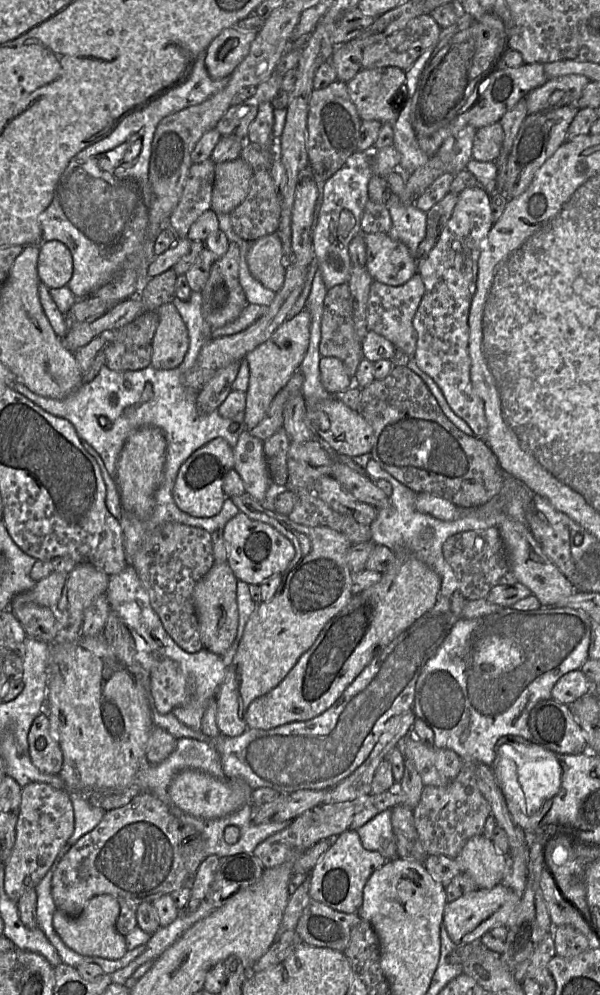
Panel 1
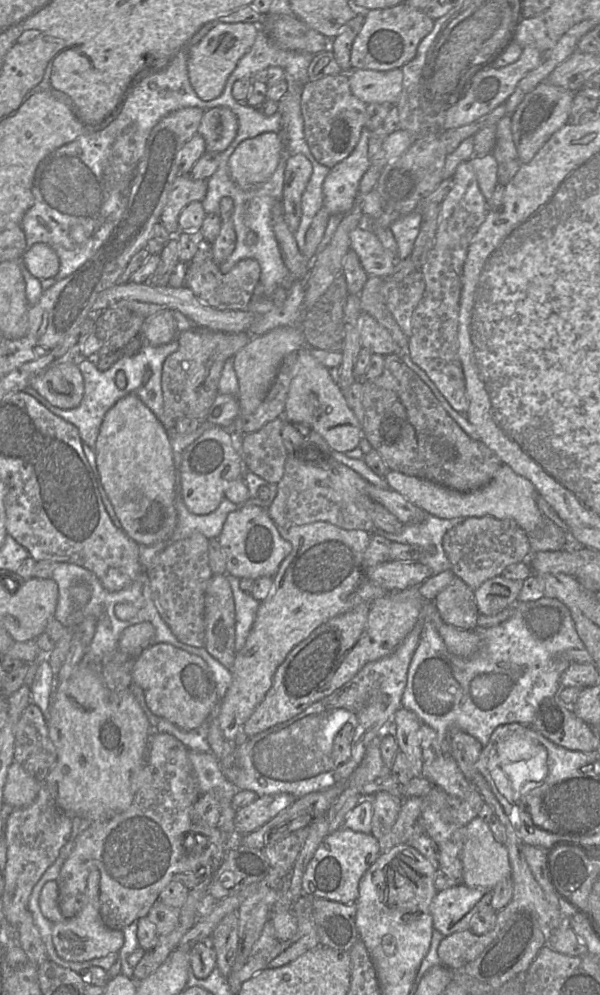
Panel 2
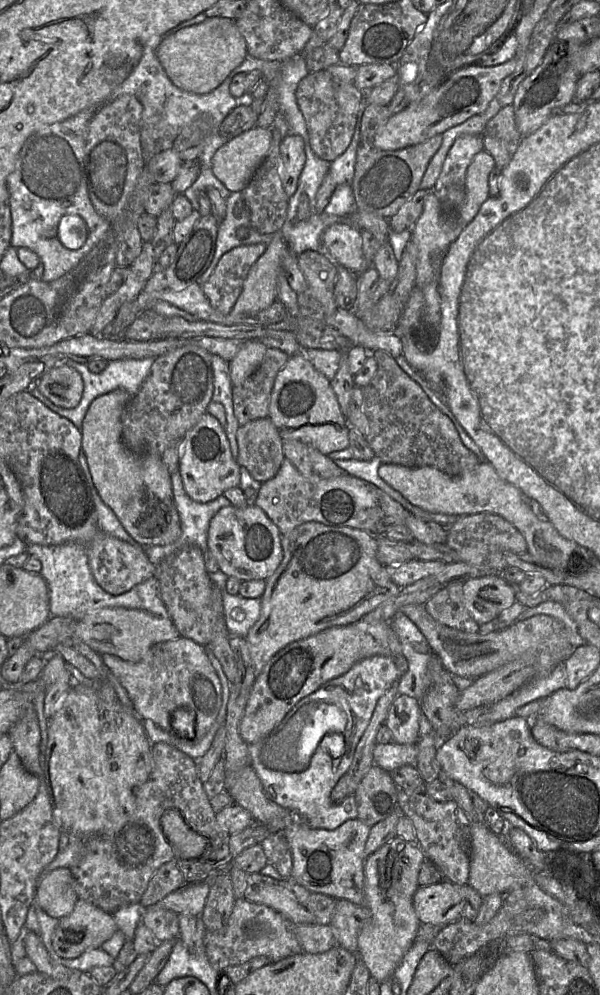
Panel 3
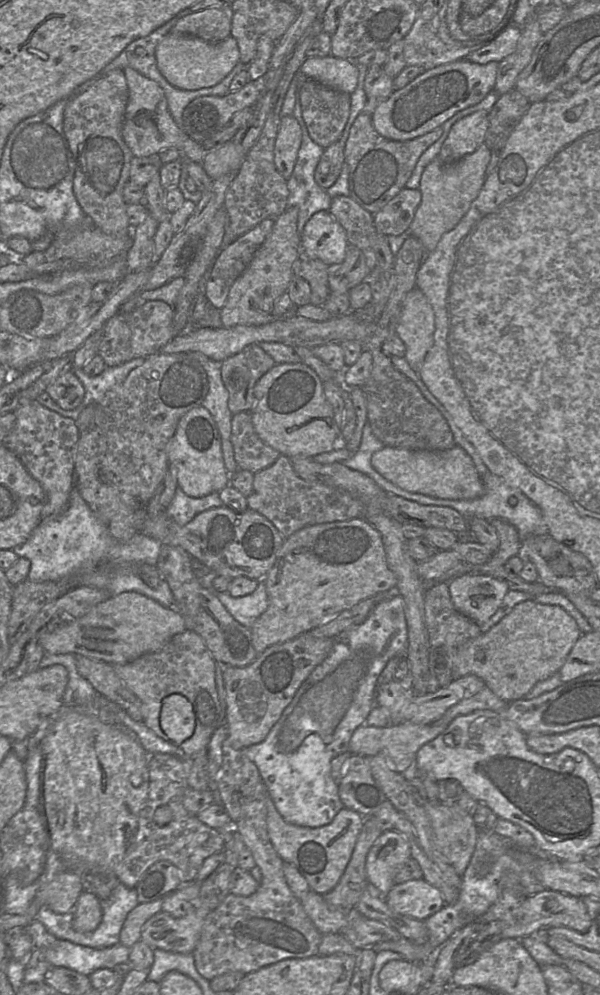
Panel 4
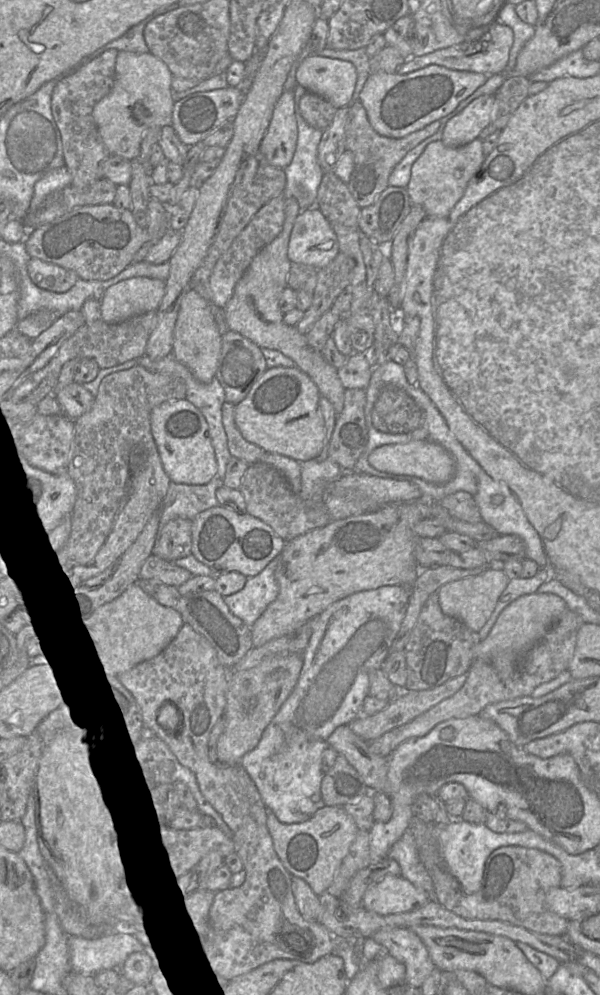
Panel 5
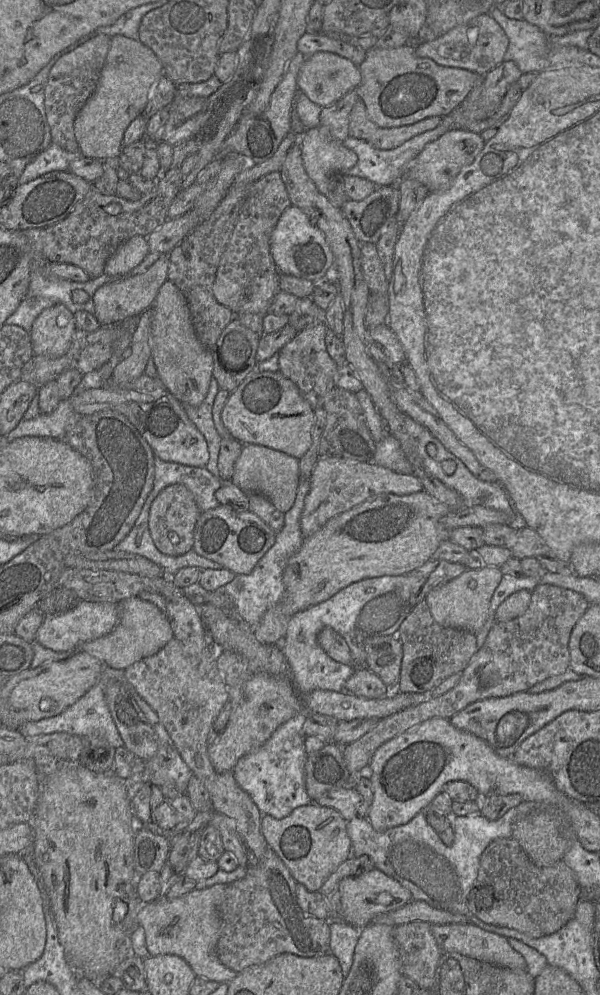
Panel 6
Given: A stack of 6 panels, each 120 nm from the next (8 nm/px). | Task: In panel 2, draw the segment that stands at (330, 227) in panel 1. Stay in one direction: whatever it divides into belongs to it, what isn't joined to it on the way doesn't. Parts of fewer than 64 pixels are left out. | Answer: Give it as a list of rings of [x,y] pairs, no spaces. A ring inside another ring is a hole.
[[[363,127],[351,154],[330,168],[323,183],[323,207],[328,214],[347,214],[354,206],[360,181],[370,166],[369,132]]]

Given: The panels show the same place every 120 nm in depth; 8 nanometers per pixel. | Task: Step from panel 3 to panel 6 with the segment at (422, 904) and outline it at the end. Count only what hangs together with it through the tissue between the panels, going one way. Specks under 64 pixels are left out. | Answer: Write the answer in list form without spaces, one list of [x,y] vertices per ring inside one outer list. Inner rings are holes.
[[[377,868],[359,876],[344,878],[340,882],[339,890],[341,896],[341,920],[358,929],[371,923],[376,916],[397,910],[413,900],[408,889]]]

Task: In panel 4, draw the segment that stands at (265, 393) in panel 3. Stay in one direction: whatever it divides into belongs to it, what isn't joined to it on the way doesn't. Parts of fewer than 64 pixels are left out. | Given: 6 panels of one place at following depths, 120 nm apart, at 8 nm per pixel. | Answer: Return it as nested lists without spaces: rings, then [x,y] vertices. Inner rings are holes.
[[[255,344],[220,363],[222,381],[229,393],[228,407],[233,415],[252,410],[257,382],[275,365],[273,358]]]

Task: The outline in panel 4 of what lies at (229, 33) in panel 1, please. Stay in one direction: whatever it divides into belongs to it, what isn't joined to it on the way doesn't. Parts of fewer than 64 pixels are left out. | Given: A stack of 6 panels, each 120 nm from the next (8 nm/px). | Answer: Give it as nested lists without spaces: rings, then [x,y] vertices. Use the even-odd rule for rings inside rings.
[[[168,33],[156,46],[155,61],[169,84],[181,90],[198,90],[222,81],[240,62],[240,52],[231,35],[218,43],[209,43],[196,36]]]

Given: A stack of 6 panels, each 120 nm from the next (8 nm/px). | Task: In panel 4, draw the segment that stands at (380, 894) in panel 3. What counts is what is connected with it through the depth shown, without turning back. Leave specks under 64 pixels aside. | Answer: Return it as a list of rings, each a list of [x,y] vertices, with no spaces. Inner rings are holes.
[[[397,830],[383,831],[370,849],[366,859],[369,883],[385,896],[396,884],[397,869],[411,858],[411,848],[406,836]]]

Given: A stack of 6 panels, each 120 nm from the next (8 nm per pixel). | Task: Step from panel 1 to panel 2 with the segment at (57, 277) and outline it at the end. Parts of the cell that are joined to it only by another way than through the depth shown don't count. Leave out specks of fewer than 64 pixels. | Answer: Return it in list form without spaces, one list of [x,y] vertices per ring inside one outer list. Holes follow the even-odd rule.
[[[36,243],[27,248],[22,259],[28,271],[40,281],[54,278],[60,268],[60,260],[56,251],[45,243]]]

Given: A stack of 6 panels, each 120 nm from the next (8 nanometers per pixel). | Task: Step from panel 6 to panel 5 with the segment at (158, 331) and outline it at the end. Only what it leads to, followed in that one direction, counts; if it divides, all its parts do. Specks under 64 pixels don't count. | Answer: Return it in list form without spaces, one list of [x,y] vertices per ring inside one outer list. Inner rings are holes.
[[[188,289],[182,296],[174,328],[171,355],[187,366],[199,382],[209,383],[217,371],[221,345],[222,334],[215,322],[209,303],[196,291]]]

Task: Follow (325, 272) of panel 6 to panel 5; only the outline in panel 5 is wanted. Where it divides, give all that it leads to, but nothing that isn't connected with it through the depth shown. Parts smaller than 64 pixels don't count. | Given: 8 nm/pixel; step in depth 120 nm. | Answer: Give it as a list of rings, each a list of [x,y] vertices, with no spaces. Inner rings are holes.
[[[319,209],[301,211],[295,219],[288,245],[291,263],[310,265],[319,271],[339,253],[336,233],[323,213]]]

